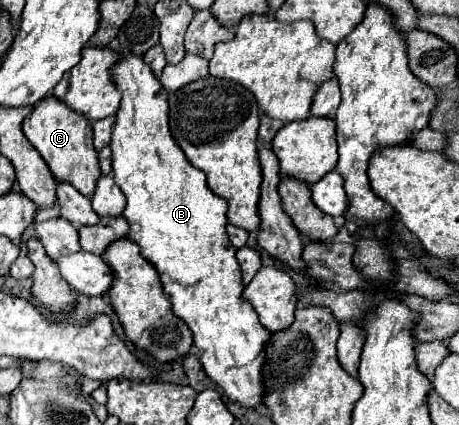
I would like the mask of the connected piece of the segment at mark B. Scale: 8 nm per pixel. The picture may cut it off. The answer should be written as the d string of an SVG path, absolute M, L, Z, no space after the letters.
M125 54L111 72L119 92L123 94L111 138L113 180L127 198L123 218L131 226L131 240L141 246L143 258L147 258L159 272L165 294L171 298L171 310L175 316L183 318L193 332L199 362L203 364L207 376L225 390L229 400L255 408L263 400L261 354L271 332L261 326L251 302L243 298L245 286L241 282L241 268L235 258L237 250L229 246L229 236L225 232L227 202L209 190L205 174L189 164L183 150L173 140L167 124L167 90L161 86L155 74L151 74L151 68L143 62L143 58Z

